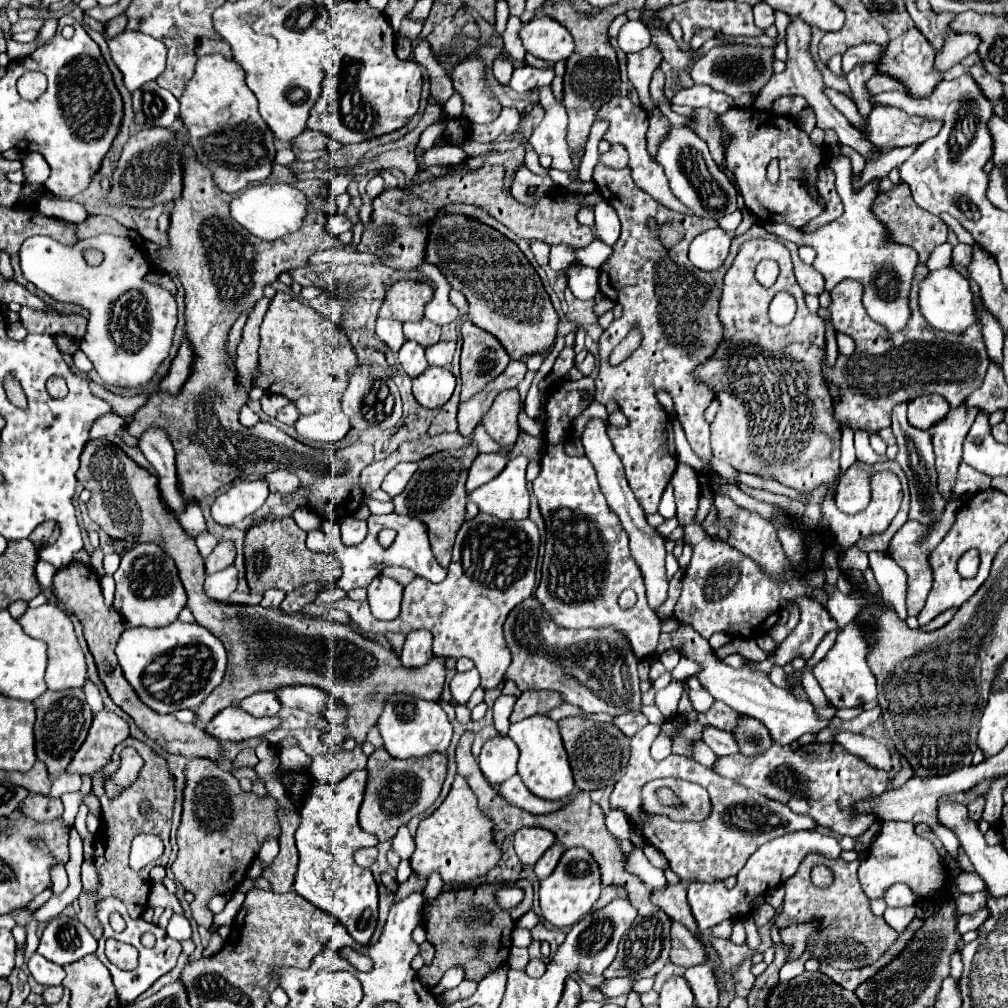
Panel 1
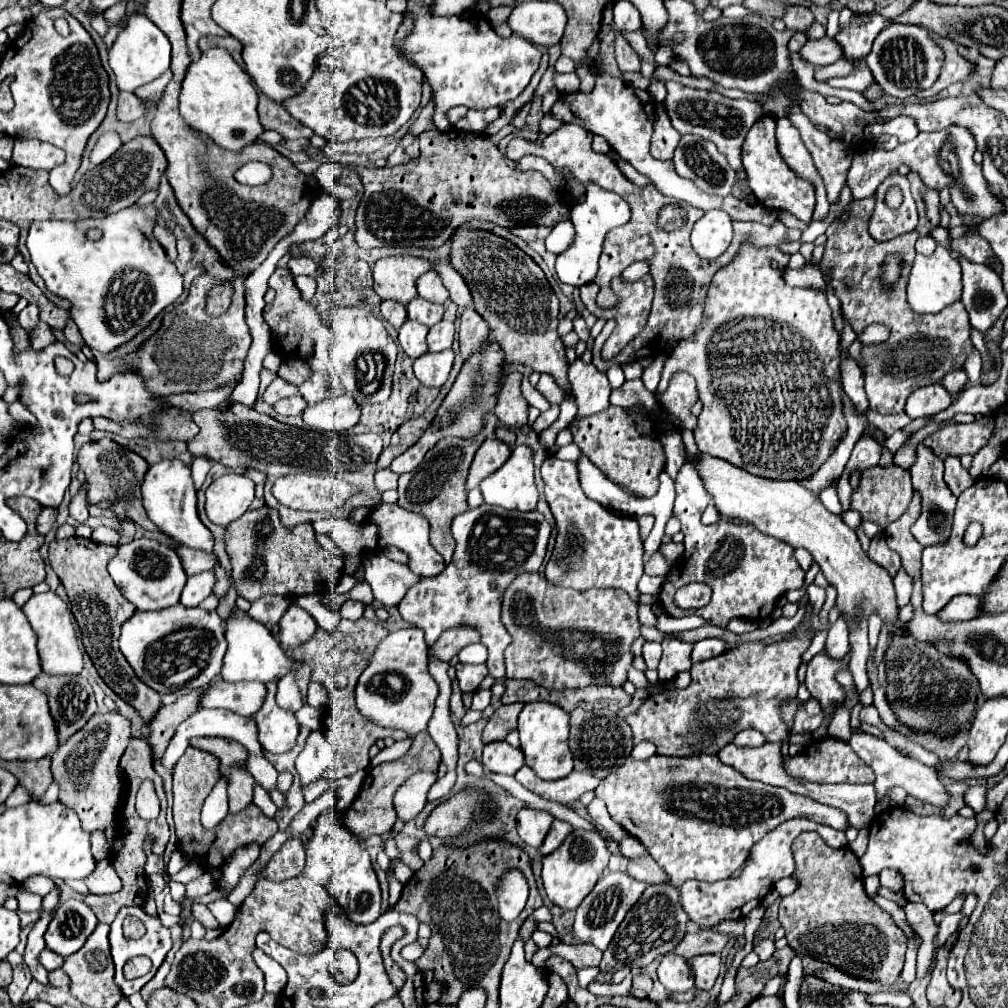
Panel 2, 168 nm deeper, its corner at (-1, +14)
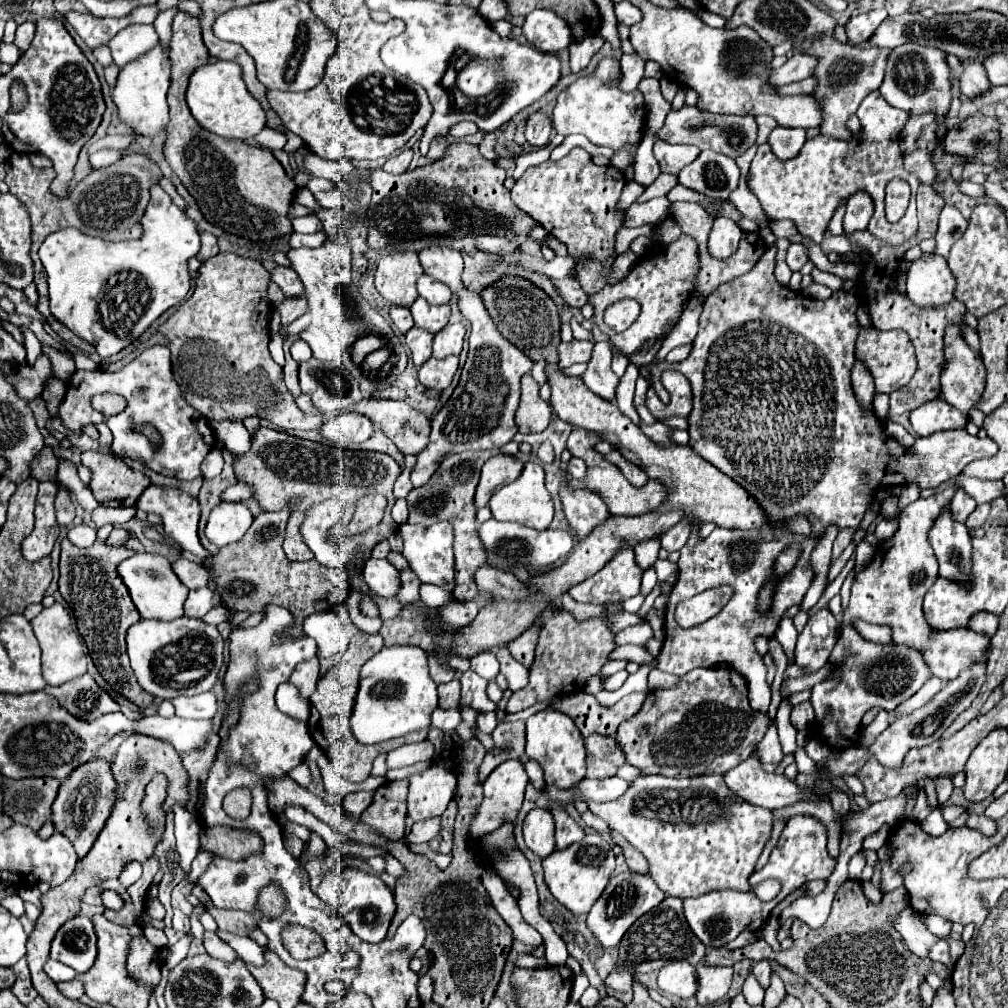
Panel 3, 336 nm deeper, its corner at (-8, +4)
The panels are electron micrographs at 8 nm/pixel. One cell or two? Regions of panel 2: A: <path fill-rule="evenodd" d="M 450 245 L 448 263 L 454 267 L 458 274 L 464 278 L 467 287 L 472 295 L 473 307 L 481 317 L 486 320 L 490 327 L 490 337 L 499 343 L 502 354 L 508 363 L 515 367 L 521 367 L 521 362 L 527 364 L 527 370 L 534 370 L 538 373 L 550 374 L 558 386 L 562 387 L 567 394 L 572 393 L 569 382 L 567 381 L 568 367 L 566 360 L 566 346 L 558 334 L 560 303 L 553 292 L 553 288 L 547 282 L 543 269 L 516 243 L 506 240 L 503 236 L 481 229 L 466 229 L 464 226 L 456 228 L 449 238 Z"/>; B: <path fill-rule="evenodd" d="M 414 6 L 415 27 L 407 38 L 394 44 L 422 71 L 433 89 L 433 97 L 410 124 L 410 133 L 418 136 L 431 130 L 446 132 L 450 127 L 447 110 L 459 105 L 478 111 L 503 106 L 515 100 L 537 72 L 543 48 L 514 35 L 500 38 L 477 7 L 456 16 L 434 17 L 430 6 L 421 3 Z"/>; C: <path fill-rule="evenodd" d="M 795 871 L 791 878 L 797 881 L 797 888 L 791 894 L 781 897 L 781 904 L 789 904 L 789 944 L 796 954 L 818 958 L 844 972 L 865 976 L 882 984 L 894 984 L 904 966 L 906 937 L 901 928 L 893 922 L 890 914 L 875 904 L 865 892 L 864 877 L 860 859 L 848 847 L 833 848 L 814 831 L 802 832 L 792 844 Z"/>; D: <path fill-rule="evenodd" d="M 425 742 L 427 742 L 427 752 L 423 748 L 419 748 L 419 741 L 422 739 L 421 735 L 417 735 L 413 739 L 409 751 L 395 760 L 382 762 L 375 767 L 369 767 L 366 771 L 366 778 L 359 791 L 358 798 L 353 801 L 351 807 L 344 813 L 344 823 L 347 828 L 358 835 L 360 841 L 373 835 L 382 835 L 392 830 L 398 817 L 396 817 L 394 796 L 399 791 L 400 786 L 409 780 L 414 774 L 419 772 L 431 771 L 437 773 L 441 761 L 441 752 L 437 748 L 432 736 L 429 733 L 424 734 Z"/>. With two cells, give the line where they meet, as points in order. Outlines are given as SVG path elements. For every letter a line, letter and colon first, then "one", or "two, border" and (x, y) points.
A: one
B: two, border (433, 96), (435, 109), (432, 120), (437, 129)
C: one
D: one

